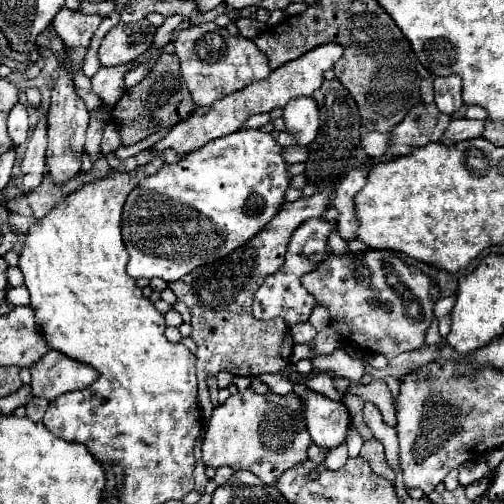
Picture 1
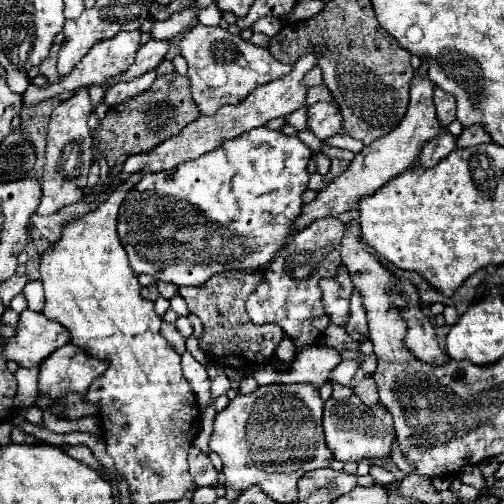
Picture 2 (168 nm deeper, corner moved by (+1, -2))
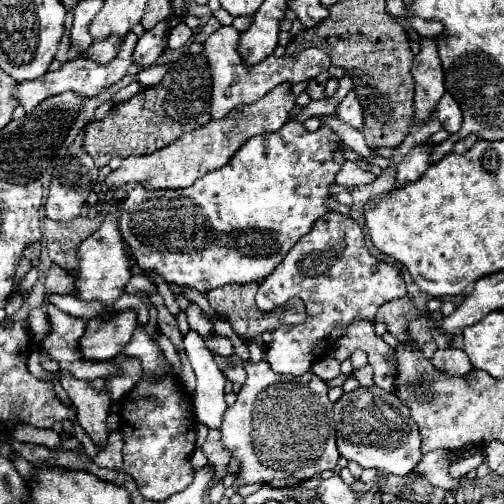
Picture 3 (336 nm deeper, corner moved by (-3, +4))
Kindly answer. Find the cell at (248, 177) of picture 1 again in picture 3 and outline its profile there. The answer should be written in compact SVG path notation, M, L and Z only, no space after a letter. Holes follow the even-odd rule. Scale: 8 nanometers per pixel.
M290 120L286 122L278 132L274 134L260 134L260 136L254 136L252 140L248 140L240 152L236 152L236 156L220 170L214 170L214 172L208 172L204 178L200 178L194 186L190 188L184 188L184 190L144 190L142 186L136 186L134 190L128 192L128 198L122 202L120 206L120 234L122 238L128 242L130 246L130 252L132 256L136 258L136 264L142 268L142 270L152 270L156 274L160 274L166 282L174 282L178 286L188 286L188 288L194 288L198 292L208 292L212 288L220 288L224 284L230 284L230 282L262 282L266 276L270 276L274 272L274 268L284 260L284 256L290 252L290 248L304 236L312 230L314 222L318 218L322 218L324 214L330 212L330 206L326 204L328 198L332 198L330 194L330 186L334 184L334 176L338 174L338 170L342 168L340 164L334 162L334 152L342 146L342 140L340 136L326 124L322 124L316 132L310 132L304 128L302 122L296 122L296 120Z

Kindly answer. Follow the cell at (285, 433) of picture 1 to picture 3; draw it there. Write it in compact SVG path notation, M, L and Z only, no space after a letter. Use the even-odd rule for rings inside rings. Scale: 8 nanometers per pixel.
M237 354L229 358L214 355L214 359L221 372L232 362L242 364L248 374L236 404L224 412L220 426L222 444L232 452L232 458L238 458L242 464L236 486L264 482L274 488L292 488L336 468L336 428L324 380L306 372L300 380L292 380L284 386L284 382L276 382L276 372L272 372L270 364L264 360L258 364L242 362Z

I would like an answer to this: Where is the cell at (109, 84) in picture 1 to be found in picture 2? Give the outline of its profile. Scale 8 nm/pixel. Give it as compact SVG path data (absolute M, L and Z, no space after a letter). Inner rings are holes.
M150 38L146 44L142 44L142 46L138 48L132 66L130 66L124 74L118 74L118 78L108 78L108 82L104 82L102 88L108 90L108 88L112 88L112 86L118 84L118 82L130 82L130 80L140 78L140 76L144 76L146 72L154 70L154 68L164 60L168 48L170 48L168 42L160 42L160 40Z

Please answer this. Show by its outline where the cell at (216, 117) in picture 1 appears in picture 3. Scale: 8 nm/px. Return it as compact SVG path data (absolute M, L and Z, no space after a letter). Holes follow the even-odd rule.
M288 84L276 86L276 90L268 92L264 98L254 102L252 106L236 108L232 114L210 120L206 126L192 130L180 140L172 142L170 146L156 150L146 156L128 156L122 166L106 178L106 184L110 188L120 188L130 182L138 182L148 190L164 190L164 188L188 188L192 186L200 176L222 168L232 160L232 156L240 150L240 146L250 140L252 136L258 136L260 132L278 132L284 122L288 122L288 112L294 108L294 94L290 92Z

